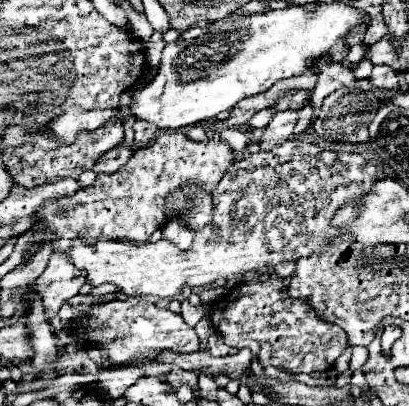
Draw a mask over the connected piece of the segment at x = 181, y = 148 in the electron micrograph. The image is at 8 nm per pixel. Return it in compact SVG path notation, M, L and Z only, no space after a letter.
M159 130L153 144L135 150L119 172L99 174L93 186L81 188L73 196L41 204L33 228L41 228L37 222L45 222L45 228L63 238L67 246L75 238L125 238L131 242L147 242L151 234L165 224L165 198L169 192L185 182L197 182L203 190L213 192L231 164L233 150L223 140L191 142L179 130Z

